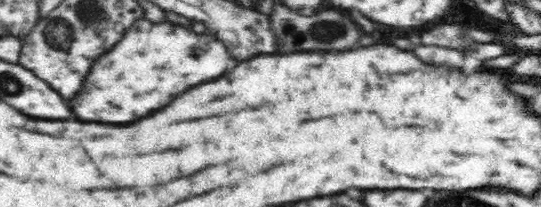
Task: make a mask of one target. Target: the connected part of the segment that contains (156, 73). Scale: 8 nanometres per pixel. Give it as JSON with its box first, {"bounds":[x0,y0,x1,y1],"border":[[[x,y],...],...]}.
{"bounds":[70,19,232,124],"border":[[[139,19],[130,26],[130,30],[126,31],[122,42],[118,42],[118,46],[114,46],[114,50],[110,50],[106,58],[100,58],[94,64],[94,70],[86,86],[82,86],[82,94],[78,94],[78,98],[74,98],[70,106],[74,106],[74,112],[84,122],[104,122],[104,124],[136,122],[168,106],[178,94],[190,90],[192,86],[222,76],[228,70],[230,58],[232,56],[226,49],[226,44],[209,30],[201,34],[196,32],[195,28],[185,28],[169,21],[150,22]]]}

